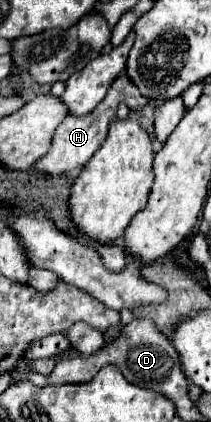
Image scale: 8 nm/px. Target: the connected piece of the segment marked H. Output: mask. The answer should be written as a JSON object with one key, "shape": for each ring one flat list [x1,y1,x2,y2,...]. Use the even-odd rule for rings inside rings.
{"shape":[[123,75,123,77,117,77,113,81,113,85,109,87,109,93,105,95,105,99,95,107,93,113,85,115,85,117,73,117,73,115,67,115,61,125,55,129,55,137,53,137,53,143,49,147,49,151,39,157,33,165,31,165,31,171,33,173,45,173,45,175,63,175,67,171,73,171,73,169,81,169,91,157,93,153,99,149,99,145,105,141,105,135,107,135,107,127,109,127,109,121,115,119,115,113,117,113,117,105,125,101,129,105,131,111,139,111,145,103,149,103,149,99,145,99,137,87,133,87,133,83,129,83,129,79]]}

